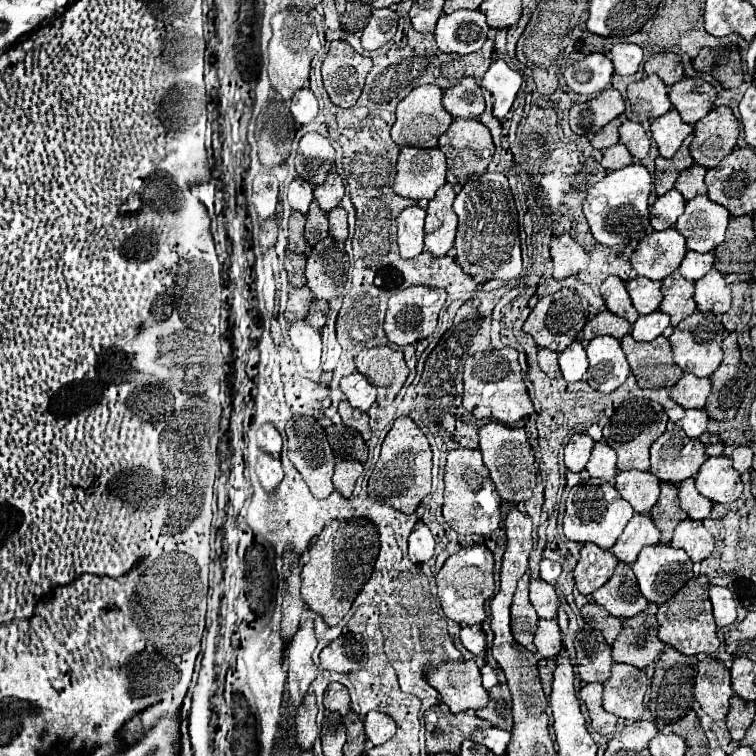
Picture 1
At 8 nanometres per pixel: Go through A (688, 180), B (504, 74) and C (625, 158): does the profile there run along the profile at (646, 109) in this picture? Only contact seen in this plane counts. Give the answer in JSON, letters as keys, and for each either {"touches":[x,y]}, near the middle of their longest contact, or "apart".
{"A":"apart","B":"apart","C":"apart"}

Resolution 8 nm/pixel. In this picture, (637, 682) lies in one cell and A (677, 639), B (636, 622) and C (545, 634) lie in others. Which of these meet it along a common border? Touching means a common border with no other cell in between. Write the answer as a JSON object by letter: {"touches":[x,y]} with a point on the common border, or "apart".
{"A":"apart","B":{"touches":[629,664]},"C":"apart"}

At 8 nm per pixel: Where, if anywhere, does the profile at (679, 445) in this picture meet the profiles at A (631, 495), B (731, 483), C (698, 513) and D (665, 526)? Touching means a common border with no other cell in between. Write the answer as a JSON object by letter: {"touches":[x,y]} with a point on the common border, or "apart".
{"A":{"touches":[655,475]},"B":{"touches":[699,467]},"C":{"touches":[686,479]},"D":{"touches":[670,481]}}

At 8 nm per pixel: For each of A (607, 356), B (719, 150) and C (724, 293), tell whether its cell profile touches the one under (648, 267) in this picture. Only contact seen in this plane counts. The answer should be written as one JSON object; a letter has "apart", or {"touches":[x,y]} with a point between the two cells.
{"A":"apart","B":"apart","C":"apart"}

